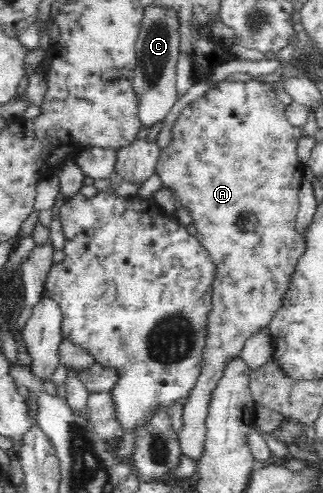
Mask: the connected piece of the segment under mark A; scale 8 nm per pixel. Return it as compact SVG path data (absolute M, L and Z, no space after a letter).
M223 80L203 96L182 109L173 124L173 142L162 148L156 173L162 185L172 190L181 206L191 212L197 228L195 236L207 249L217 267L213 283L213 310L209 316L208 336L203 352L202 370L195 388L190 391L183 412L178 445L182 456L199 463L206 440L208 406L213 389L221 380L227 364L238 358L243 343L270 323L287 290L288 274L304 249L304 237L296 229L300 207L298 199L304 166L297 155L301 127L293 126L285 116L285 106L269 84L250 80Z

